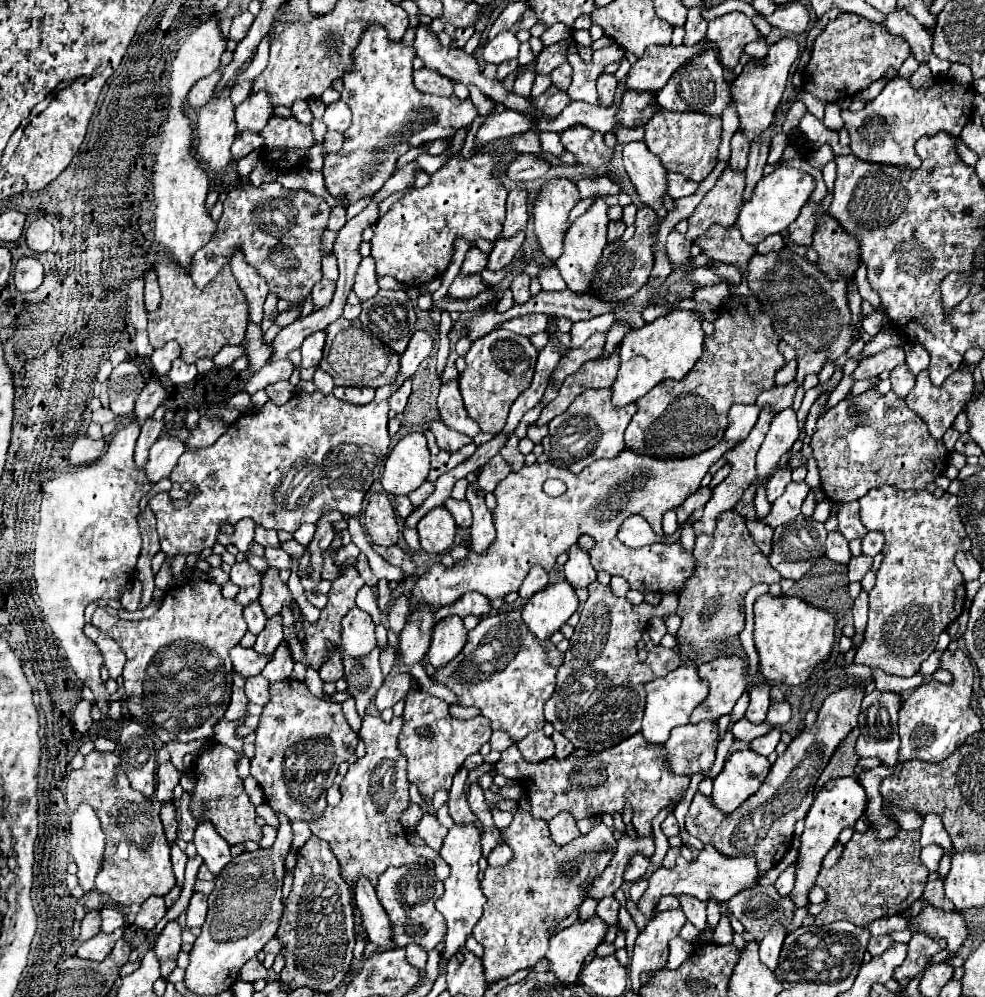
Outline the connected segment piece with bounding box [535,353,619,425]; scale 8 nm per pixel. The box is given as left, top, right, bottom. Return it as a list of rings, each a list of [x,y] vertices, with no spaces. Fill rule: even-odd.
[[[619,353],[609,355],[607,359],[595,359],[587,361],[581,365],[581,369],[573,375],[569,375],[559,389],[557,399],[553,399],[541,413],[539,421],[535,425],[547,425],[553,417],[561,415],[577,395],[581,395],[585,389],[601,389],[601,387],[611,387],[613,381],[617,379],[619,371]]]

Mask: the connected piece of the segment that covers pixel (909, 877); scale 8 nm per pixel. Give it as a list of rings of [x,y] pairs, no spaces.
[[[873,829],[863,835],[855,833],[845,845],[837,865],[821,869],[817,885],[827,893],[827,907],[815,917],[815,925],[821,927],[833,921],[849,921],[853,925],[867,927],[879,917],[903,913],[923,895],[929,871],[919,856],[922,849],[920,831],[905,833],[899,829],[897,837],[889,841],[879,841],[873,835]]]

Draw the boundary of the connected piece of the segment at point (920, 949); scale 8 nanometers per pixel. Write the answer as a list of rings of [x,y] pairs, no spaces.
[[[915,933],[909,941],[909,953],[907,959],[903,961],[901,967],[895,969],[895,980],[901,981],[902,979],[915,979],[921,971],[927,969],[931,957],[939,951],[945,949],[945,941],[935,941],[923,933]]]

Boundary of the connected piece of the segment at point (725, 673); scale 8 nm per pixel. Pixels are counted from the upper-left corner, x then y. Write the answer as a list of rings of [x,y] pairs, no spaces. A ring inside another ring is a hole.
[[[739,655],[719,657],[711,663],[703,663],[699,667],[699,675],[709,681],[707,699],[693,711],[691,723],[701,721],[717,721],[723,715],[729,715],[737,703],[737,699],[747,689],[747,663]]]

